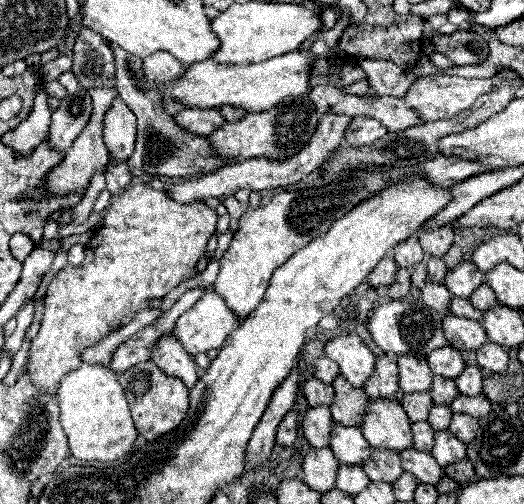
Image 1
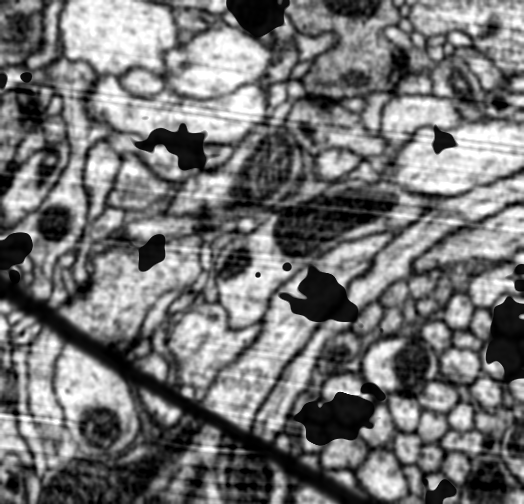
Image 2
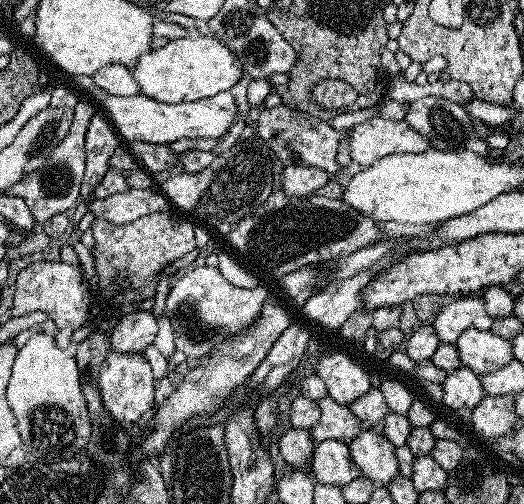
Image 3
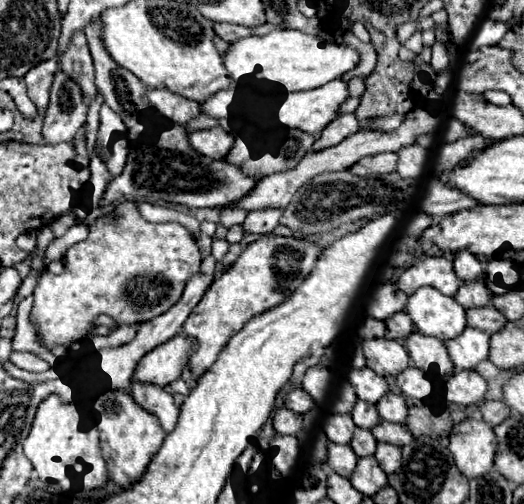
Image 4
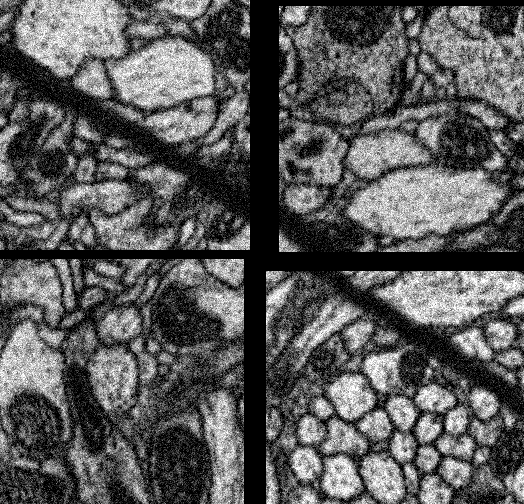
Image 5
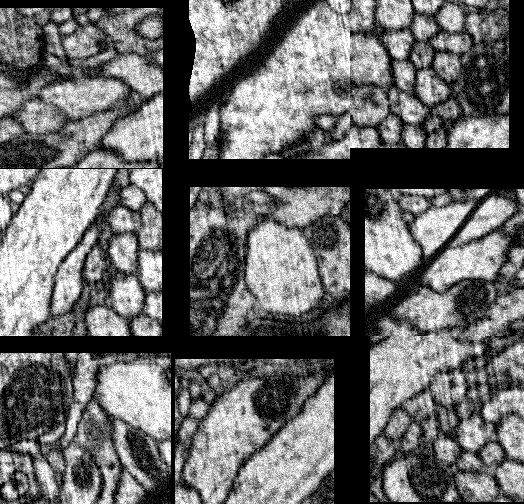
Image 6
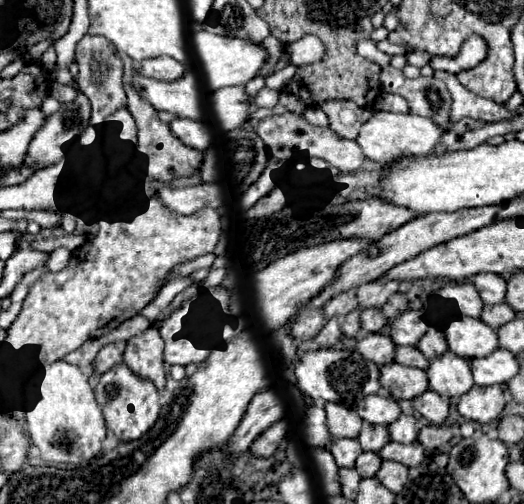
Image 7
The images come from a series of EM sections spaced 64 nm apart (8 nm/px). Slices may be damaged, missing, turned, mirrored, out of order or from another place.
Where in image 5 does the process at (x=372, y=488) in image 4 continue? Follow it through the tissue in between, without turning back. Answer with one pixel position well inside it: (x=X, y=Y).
(x=434, y=494)

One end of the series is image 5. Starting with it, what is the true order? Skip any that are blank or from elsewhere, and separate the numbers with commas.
5, 3, 2, 7, 1, 6, 4

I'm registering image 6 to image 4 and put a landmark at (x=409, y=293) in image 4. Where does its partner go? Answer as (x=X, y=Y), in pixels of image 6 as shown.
(x=490, y=420)

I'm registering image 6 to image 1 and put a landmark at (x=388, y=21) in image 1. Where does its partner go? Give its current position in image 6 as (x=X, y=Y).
(x=9, y=17)

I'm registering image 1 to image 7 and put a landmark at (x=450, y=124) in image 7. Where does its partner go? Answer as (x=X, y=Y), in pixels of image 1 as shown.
(x=489, y=78)

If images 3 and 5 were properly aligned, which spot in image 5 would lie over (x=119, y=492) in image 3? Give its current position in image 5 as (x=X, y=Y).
(x=104, y=491)

